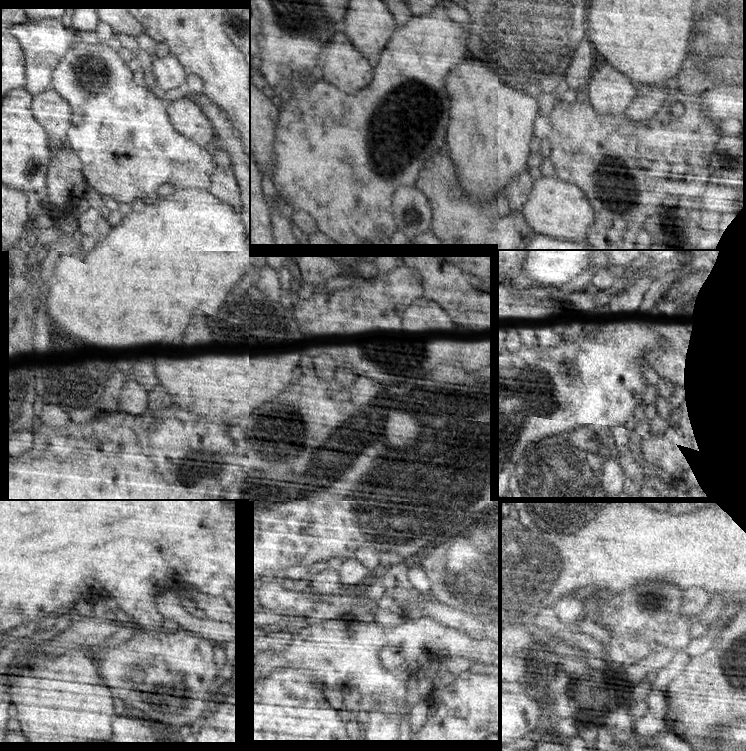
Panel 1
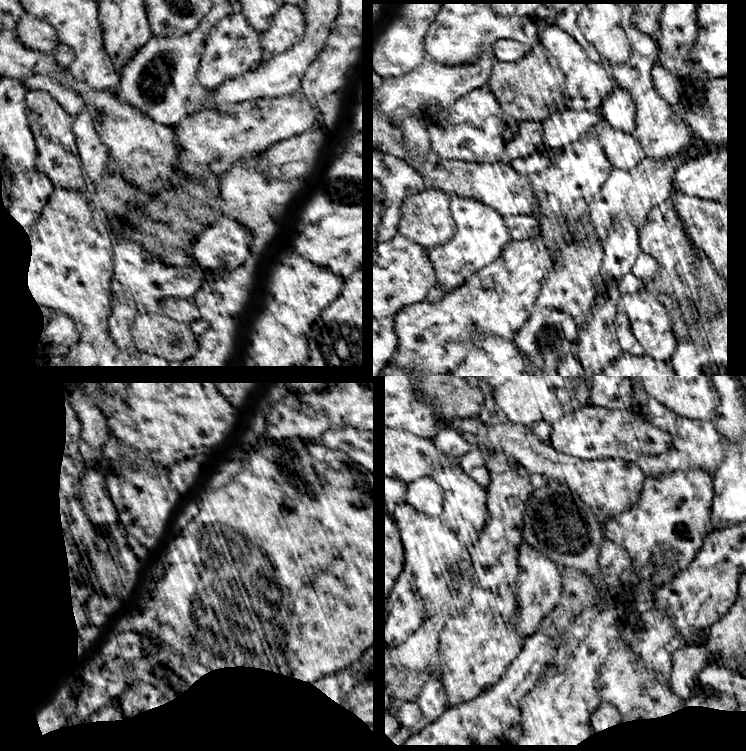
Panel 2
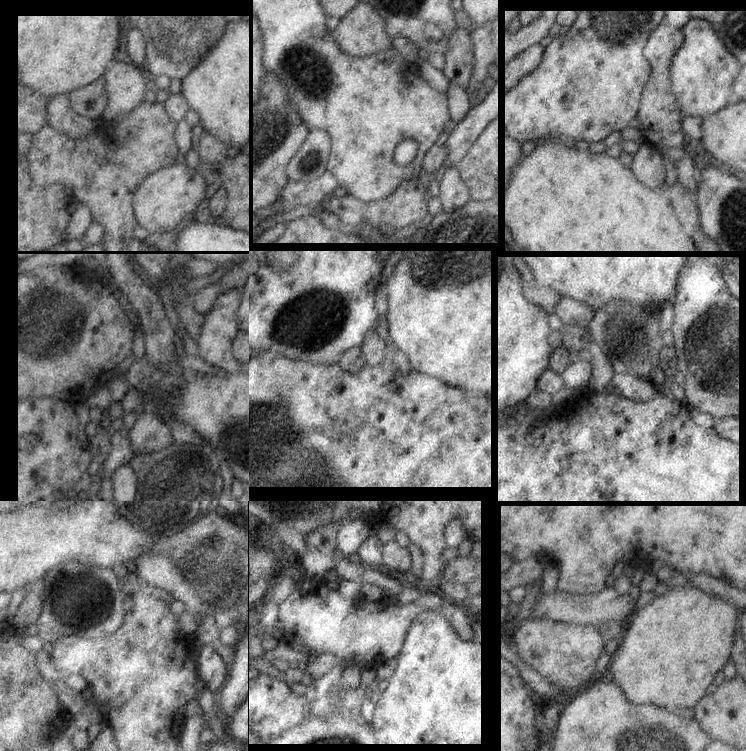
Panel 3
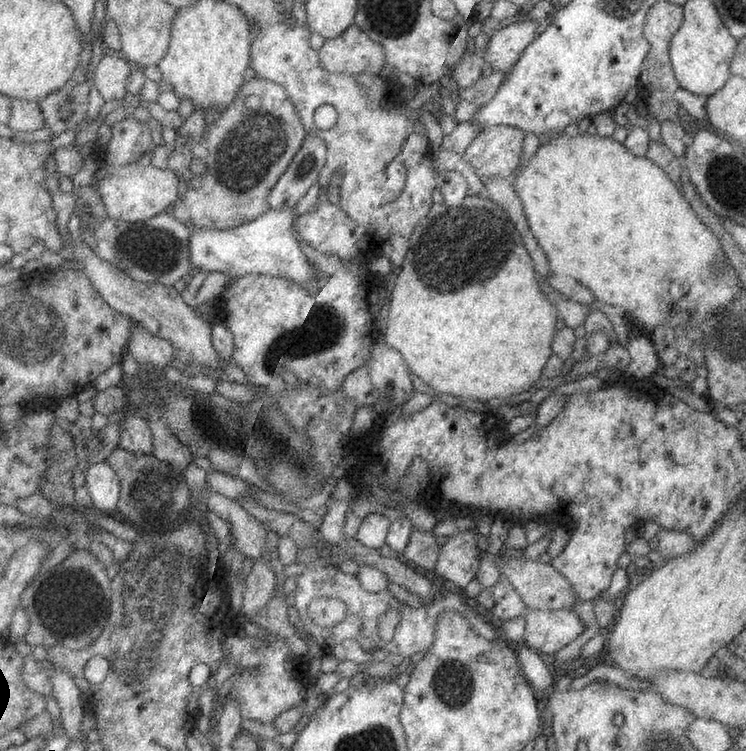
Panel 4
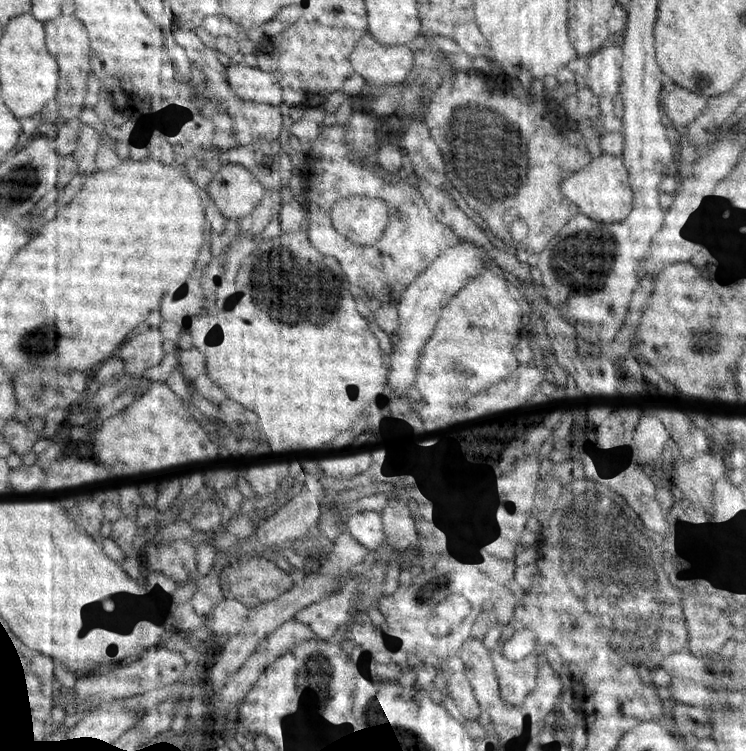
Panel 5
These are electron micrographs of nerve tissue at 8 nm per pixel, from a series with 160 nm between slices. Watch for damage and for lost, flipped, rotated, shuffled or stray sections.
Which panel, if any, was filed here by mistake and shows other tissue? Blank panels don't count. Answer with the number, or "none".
2

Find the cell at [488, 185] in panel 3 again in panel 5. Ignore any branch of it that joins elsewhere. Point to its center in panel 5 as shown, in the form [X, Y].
[235, 191]

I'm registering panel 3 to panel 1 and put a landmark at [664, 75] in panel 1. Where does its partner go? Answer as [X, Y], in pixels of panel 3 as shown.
[54, 76]

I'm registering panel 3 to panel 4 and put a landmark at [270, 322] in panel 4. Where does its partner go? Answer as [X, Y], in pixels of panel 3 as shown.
[268, 296]

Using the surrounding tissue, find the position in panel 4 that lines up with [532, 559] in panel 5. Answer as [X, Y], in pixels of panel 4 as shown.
[238, 560]

